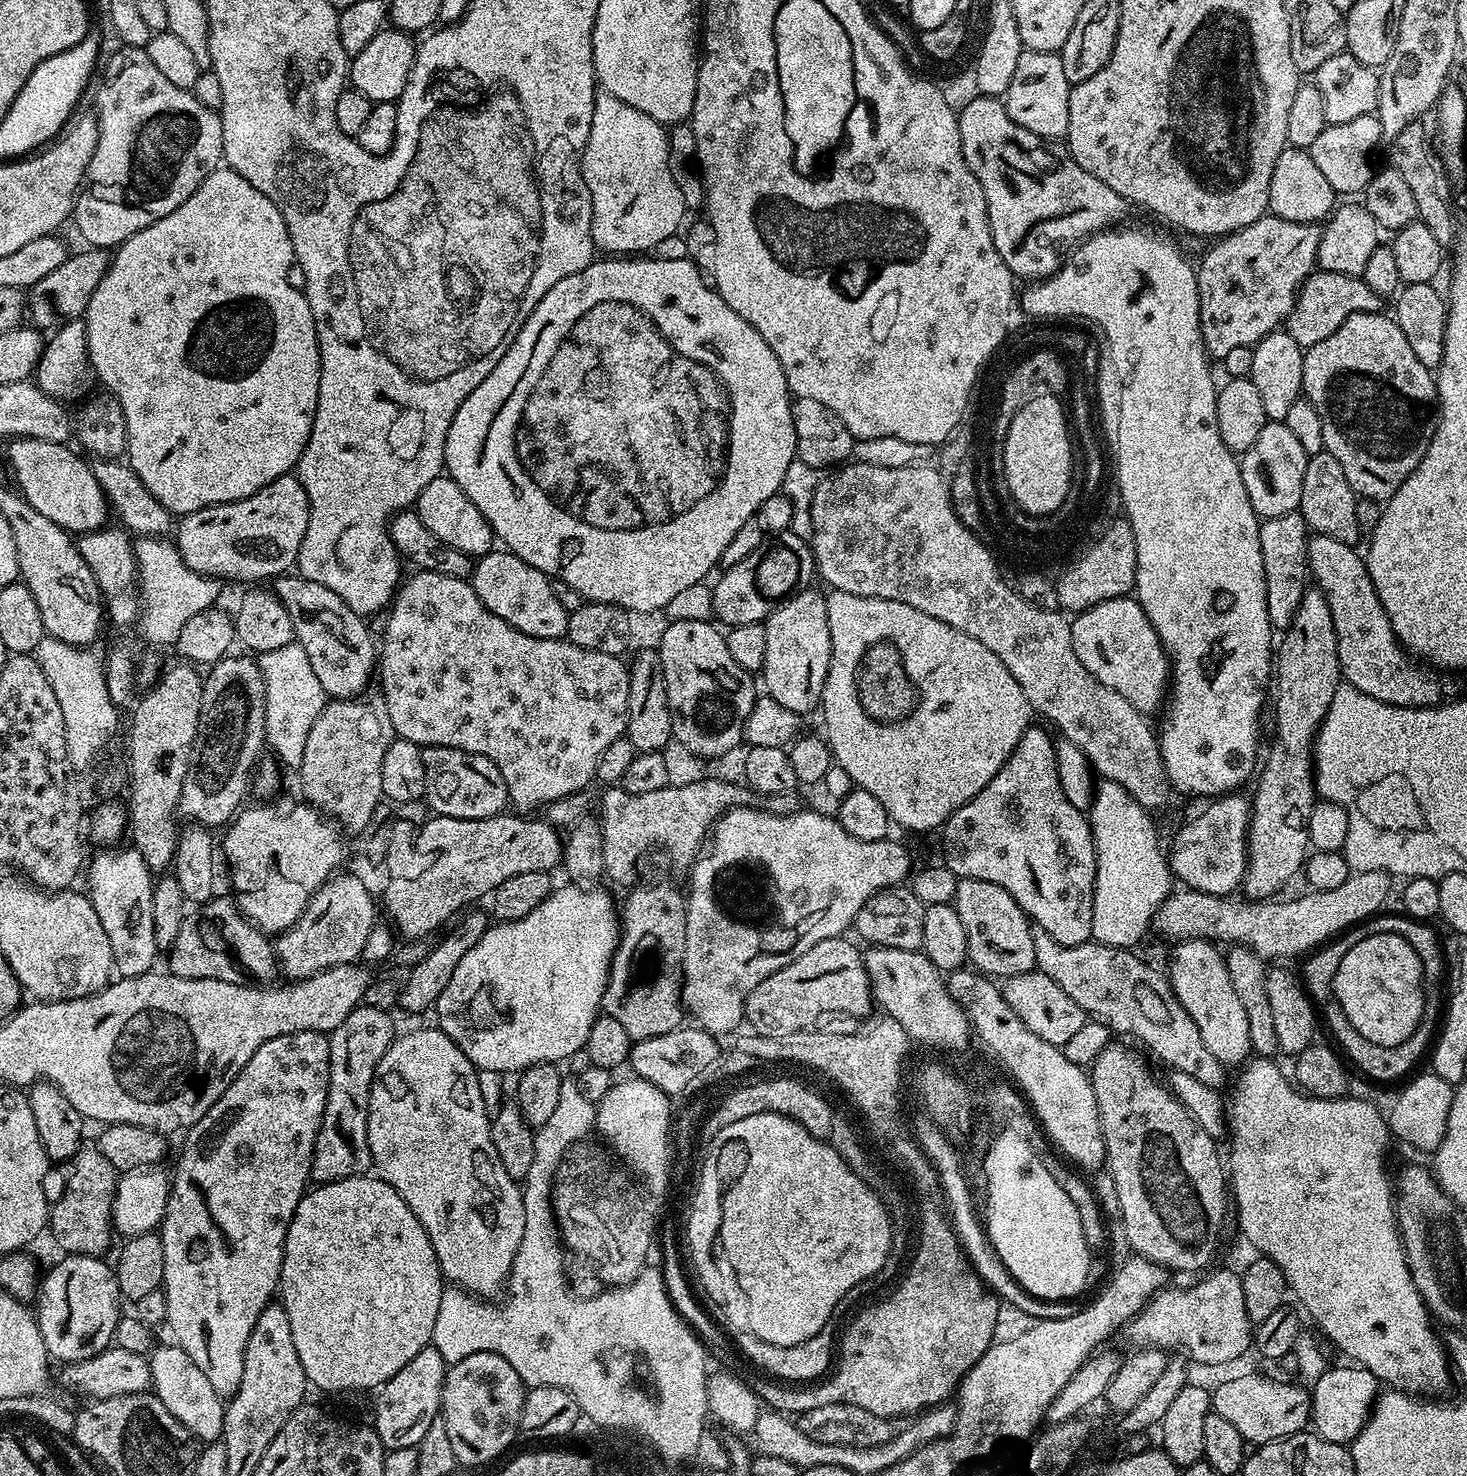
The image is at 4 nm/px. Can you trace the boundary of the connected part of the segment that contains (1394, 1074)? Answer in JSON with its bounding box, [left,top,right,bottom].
[1335,918,1446,1084]

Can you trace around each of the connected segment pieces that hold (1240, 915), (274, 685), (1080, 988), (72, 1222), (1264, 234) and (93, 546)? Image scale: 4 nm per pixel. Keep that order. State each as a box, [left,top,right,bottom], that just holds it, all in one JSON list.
[[1151,870,1393,962],[256,640,328,770],[1030,923,1229,1089],[50,1146,118,1257],[1196,214,1321,361],[78,526,141,627]]

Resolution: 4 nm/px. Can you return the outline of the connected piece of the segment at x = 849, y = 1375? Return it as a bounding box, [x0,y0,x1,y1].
[750,1206,1001,1418]

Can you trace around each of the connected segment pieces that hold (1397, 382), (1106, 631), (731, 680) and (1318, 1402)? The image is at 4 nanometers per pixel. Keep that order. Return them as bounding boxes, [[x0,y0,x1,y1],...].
[[1302,311,1438,502],[1071,598,1170,714],[658,620,758,756],[1311,1366,1382,1446]]

